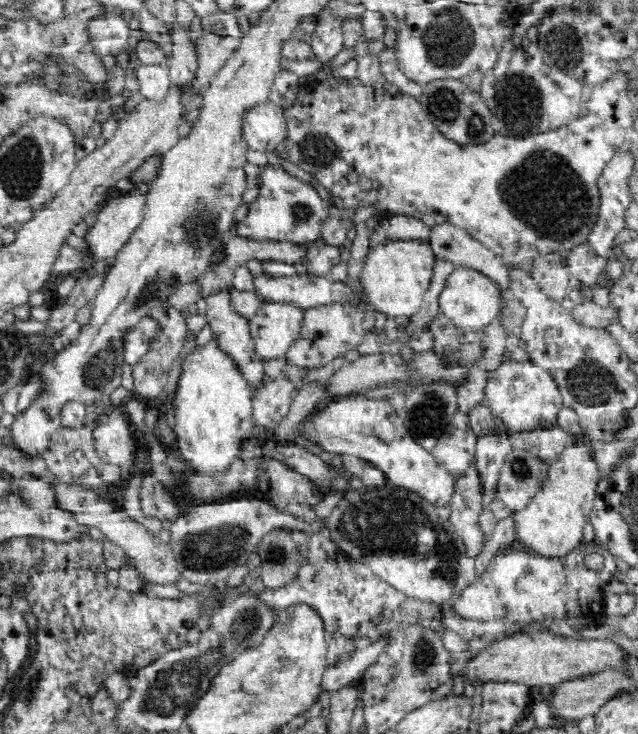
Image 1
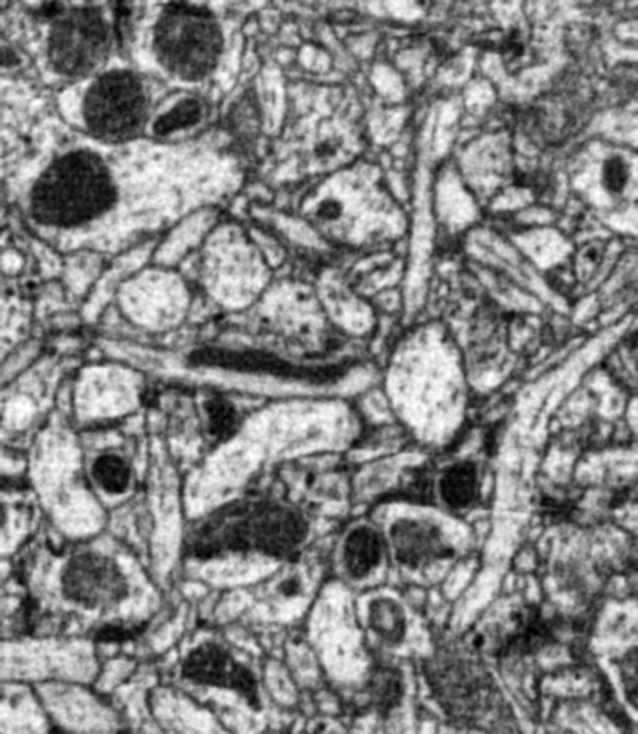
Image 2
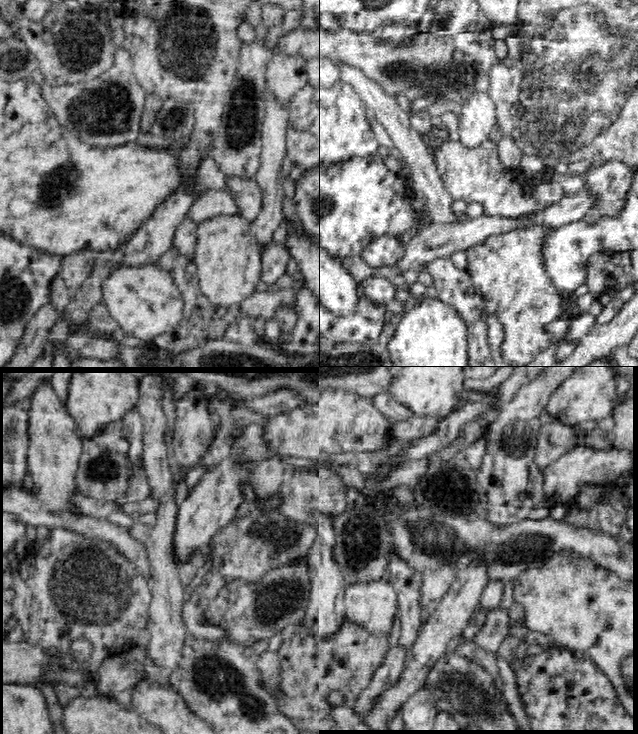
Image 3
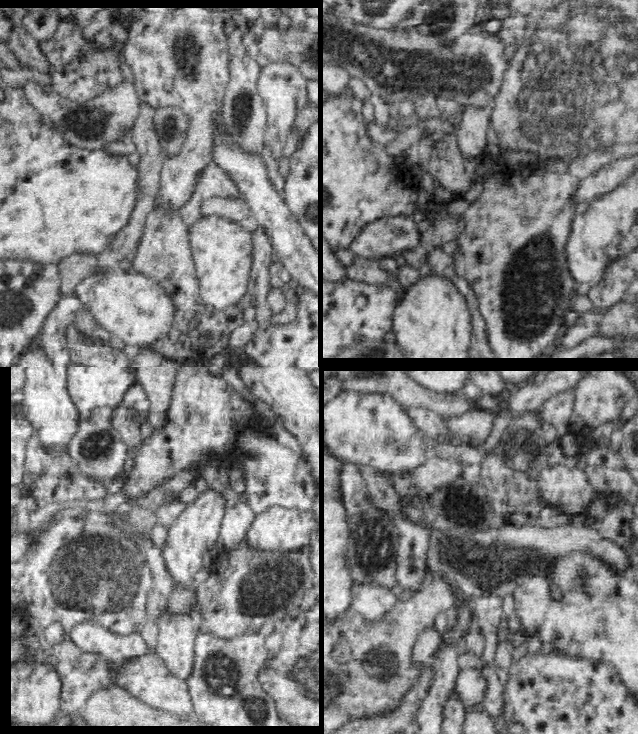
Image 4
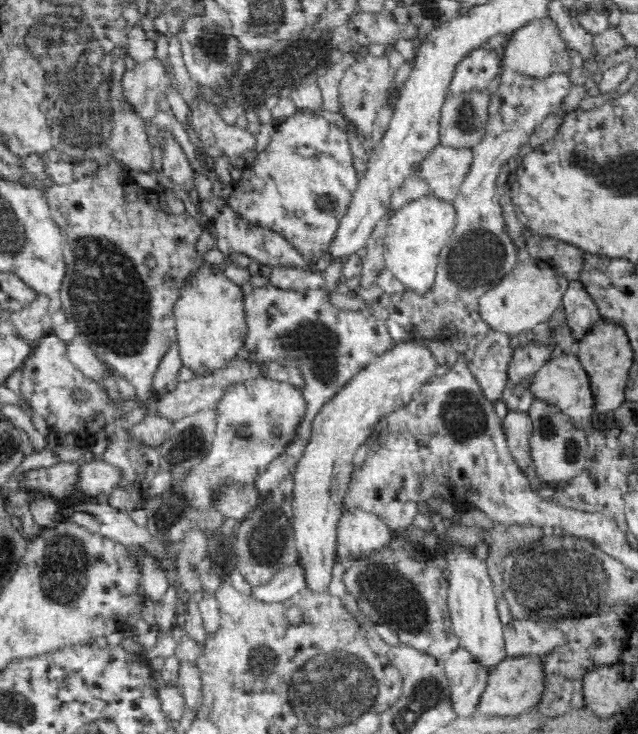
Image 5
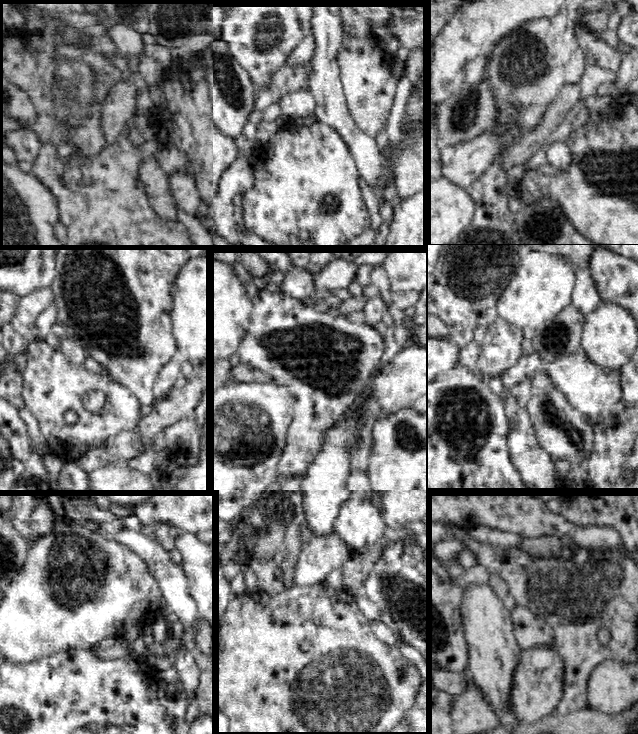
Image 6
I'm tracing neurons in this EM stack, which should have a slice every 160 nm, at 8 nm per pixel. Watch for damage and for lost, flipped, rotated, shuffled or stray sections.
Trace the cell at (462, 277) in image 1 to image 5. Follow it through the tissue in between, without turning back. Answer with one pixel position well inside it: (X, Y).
(530, 293)

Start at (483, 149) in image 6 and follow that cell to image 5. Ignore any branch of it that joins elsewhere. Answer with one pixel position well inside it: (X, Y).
(443, 169)

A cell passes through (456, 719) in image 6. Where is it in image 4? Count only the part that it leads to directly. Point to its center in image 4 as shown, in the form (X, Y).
(177, 631)

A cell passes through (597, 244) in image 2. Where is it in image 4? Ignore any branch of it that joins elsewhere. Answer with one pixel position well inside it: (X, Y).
(608, 292)

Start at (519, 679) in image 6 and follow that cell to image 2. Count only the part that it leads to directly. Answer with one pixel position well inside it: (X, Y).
(195, 733)

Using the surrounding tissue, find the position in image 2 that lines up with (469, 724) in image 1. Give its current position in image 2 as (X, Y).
(168, 724)

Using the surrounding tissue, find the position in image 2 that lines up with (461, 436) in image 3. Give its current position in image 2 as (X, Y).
(467, 441)

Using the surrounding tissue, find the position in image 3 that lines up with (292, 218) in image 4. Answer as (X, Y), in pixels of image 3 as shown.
(293, 211)

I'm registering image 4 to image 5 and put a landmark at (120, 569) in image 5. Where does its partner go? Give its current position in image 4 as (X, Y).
(522, 573)

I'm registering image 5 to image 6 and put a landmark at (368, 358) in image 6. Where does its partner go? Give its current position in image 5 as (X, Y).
(367, 350)

